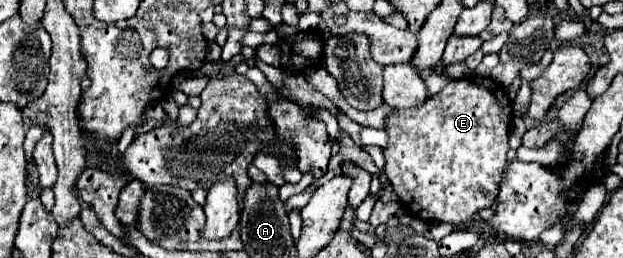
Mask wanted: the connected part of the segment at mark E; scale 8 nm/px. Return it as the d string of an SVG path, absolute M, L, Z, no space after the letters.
M463 77L449 81L437 95L429 97L419 107L399 109L387 119L389 145L385 155L385 175L391 181L401 205L425 223L451 223L465 227L475 221L477 211L493 207L497 201L497 189L507 165L509 151L509 125L513 117L511 99L491 77Z

